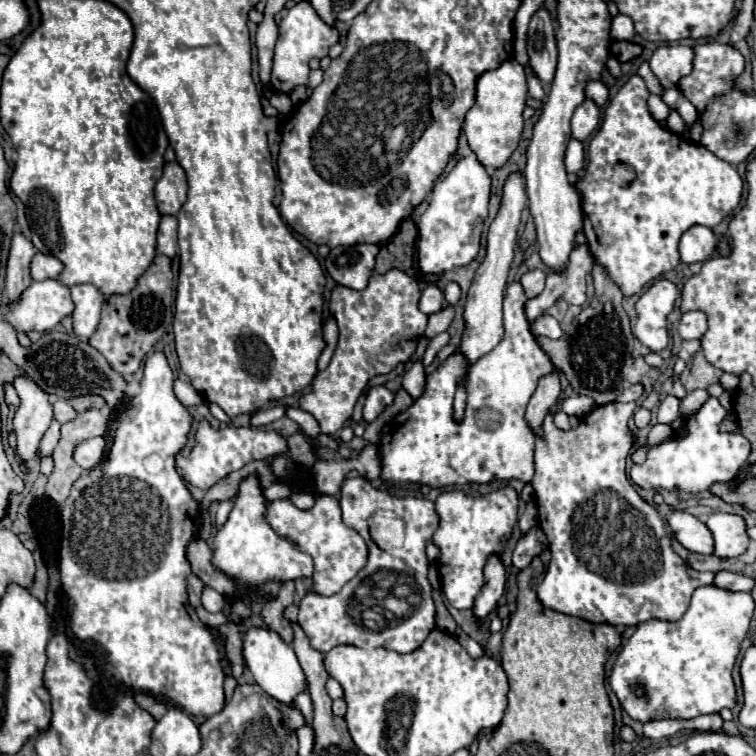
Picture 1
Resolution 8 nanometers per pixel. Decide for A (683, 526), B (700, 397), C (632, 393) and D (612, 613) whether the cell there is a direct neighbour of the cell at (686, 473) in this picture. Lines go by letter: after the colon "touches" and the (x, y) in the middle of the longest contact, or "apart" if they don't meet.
A: apart
B: touches (699, 408)
C: apart
D: touches (633, 481)

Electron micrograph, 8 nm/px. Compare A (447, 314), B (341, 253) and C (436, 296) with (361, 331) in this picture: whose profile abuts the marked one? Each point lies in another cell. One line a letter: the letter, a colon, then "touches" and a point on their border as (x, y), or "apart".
A: touches (426, 325)
B: touches (354, 288)
C: touches (419, 307)

